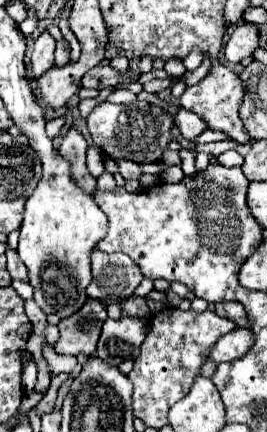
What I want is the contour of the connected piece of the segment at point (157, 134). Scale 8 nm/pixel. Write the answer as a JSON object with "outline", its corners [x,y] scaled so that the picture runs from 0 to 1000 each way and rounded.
{"outline":[[[502,231],[487,241],[382,236],[330,269],[330,301],[352,333],[375,338],[382,352],[419,370],[494,370],[509,380],[607,370],[614,347],[652,324],[644,315],[652,287],[659,287],[652,264],[637,264],[607,245],[577,245],[532,231]]]}

